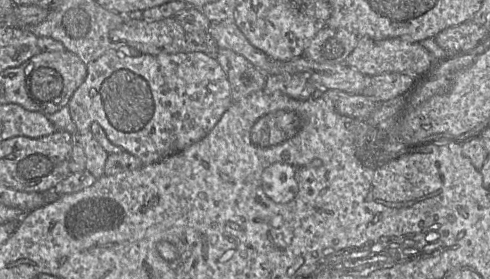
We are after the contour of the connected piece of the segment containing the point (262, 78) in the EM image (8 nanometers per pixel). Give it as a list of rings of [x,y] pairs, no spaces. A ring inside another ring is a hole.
[[[219,49],[216,60],[227,76],[233,102],[264,89],[267,75],[242,55],[232,50]]]

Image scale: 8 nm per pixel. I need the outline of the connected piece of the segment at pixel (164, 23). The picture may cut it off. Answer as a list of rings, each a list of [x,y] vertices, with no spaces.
[[[174,18],[159,21],[127,20],[109,33],[113,42],[123,42],[142,54],[186,52],[186,32]]]

